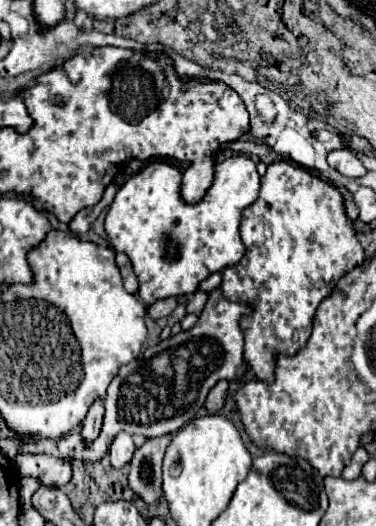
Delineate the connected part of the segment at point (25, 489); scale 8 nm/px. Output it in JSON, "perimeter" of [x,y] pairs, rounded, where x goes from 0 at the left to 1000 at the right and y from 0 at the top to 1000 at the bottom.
{"perimeter":[[[59,907],[59,914],[53,914],[53,956],[59,956],[59,968],[69,968],[69,964],[85,960],[80,945],[85,945],[85,937],[101,926],[106,926],[101,911],[90,911],[90,907]]]}

